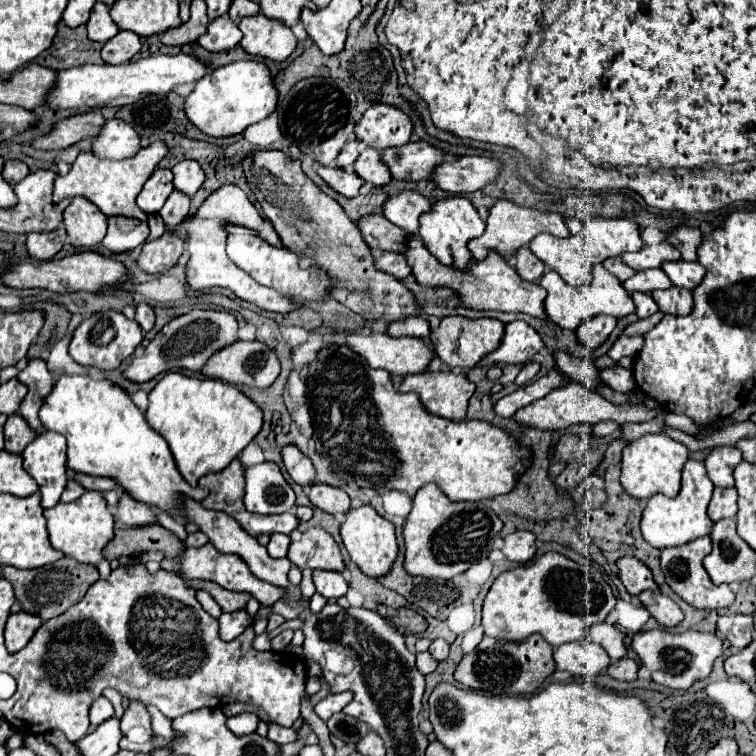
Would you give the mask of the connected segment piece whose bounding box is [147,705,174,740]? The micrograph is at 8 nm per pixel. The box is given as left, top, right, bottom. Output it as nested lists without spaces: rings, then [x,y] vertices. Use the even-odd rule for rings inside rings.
[[[149,705],[147,706],[148,713],[152,716],[152,730],[166,738],[166,740],[172,740],[174,738],[174,730],[172,730],[172,720],[168,720],[166,716],[162,716],[162,712],[158,712],[158,708]]]

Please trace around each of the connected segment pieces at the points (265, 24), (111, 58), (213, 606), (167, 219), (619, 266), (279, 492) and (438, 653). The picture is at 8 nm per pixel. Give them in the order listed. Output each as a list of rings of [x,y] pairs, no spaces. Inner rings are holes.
[[[262,14],[240,20],[238,28],[244,38],[240,46],[252,56],[262,56],[272,62],[284,62],[296,50],[296,36],[278,20],[270,20]]]
[[[118,32],[112,40],[102,46],[102,60],[106,64],[124,64],[140,50],[140,38],[132,32]]]
[[[198,590],[198,594],[196,594],[196,598],[198,598],[198,602],[202,604],[202,608],[210,614],[210,616],[214,616],[214,618],[220,618],[220,614],[222,614],[222,610],[218,608],[218,604],[216,604],[216,600],[208,594],[208,592],[204,592],[204,590]]]
[[[172,192],[162,210],[158,212],[164,220],[166,230],[174,230],[176,226],[180,226],[188,218],[188,208],[190,208],[190,198],[182,196],[182,192]]]
[[[614,258],[614,260],[604,260],[604,268],[610,272],[610,274],[614,274],[620,282],[626,282],[628,278],[632,278],[636,272],[630,268],[630,266],[626,266],[620,258]]]
[[[262,462],[244,470],[244,506],[256,514],[294,512],[296,496],[274,462]]]
[[[434,640],[430,644],[430,654],[436,662],[442,662],[448,658],[448,652],[450,652],[450,644],[446,644],[444,640]]]

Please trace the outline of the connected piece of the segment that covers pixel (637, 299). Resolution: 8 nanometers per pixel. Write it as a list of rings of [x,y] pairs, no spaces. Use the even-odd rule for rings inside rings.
[[[634,292],[634,294],[632,294],[632,300],[634,300],[634,304],[636,304],[636,314],[638,314],[638,318],[648,318],[648,316],[652,316],[652,314],[658,310],[658,306],[654,304],[654,300],[652,300],[650,294]]]

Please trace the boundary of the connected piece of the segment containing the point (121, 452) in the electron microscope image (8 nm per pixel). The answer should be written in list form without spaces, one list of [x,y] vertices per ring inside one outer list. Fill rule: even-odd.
[[[74,374],[60,376],[40,408],[40,420],[46,430],[66,436],[68,466],[74,472],[114,478],[124,494],[136,502],[156,506],[174,520],[184,522],[186,498],[202,502],[208,496],[206,488],[192,488],[186,484],[176,470],[166,440],[150,428],[130,396],[108,380],[92,380],[90,376]]]

